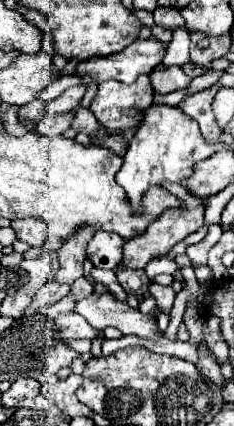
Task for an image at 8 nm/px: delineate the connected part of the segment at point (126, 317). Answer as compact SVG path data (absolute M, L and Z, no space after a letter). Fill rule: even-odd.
M93 292L87 298L75 302L75 312L79 312L97 330L113 326L123 334L135 334L139 338L163 338L163 332L157 332L157 322L153 320L153 316L133 310L125 302L115 302L111 294Z

